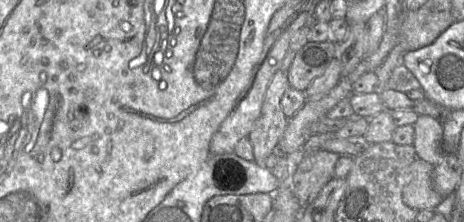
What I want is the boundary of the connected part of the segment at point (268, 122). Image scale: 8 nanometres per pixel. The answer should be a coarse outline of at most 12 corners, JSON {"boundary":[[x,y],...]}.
{"boundary":[[278,70],[265,93],[261,114],[248,135],[254,161],[277,150],[288,118],[281,98],[290,87]]}

